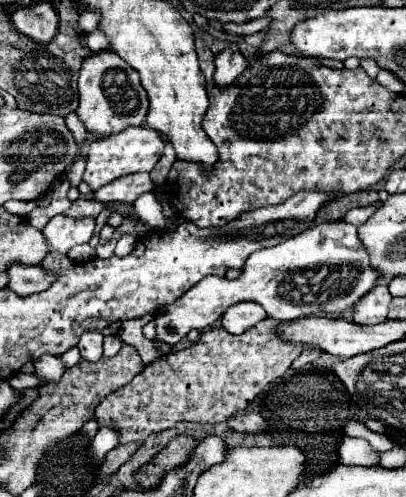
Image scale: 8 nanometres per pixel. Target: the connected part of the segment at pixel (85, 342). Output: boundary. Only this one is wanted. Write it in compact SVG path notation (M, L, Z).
M85 331L79 339L79 351L83 359L97 361L103 357L103 337L97 331Z

